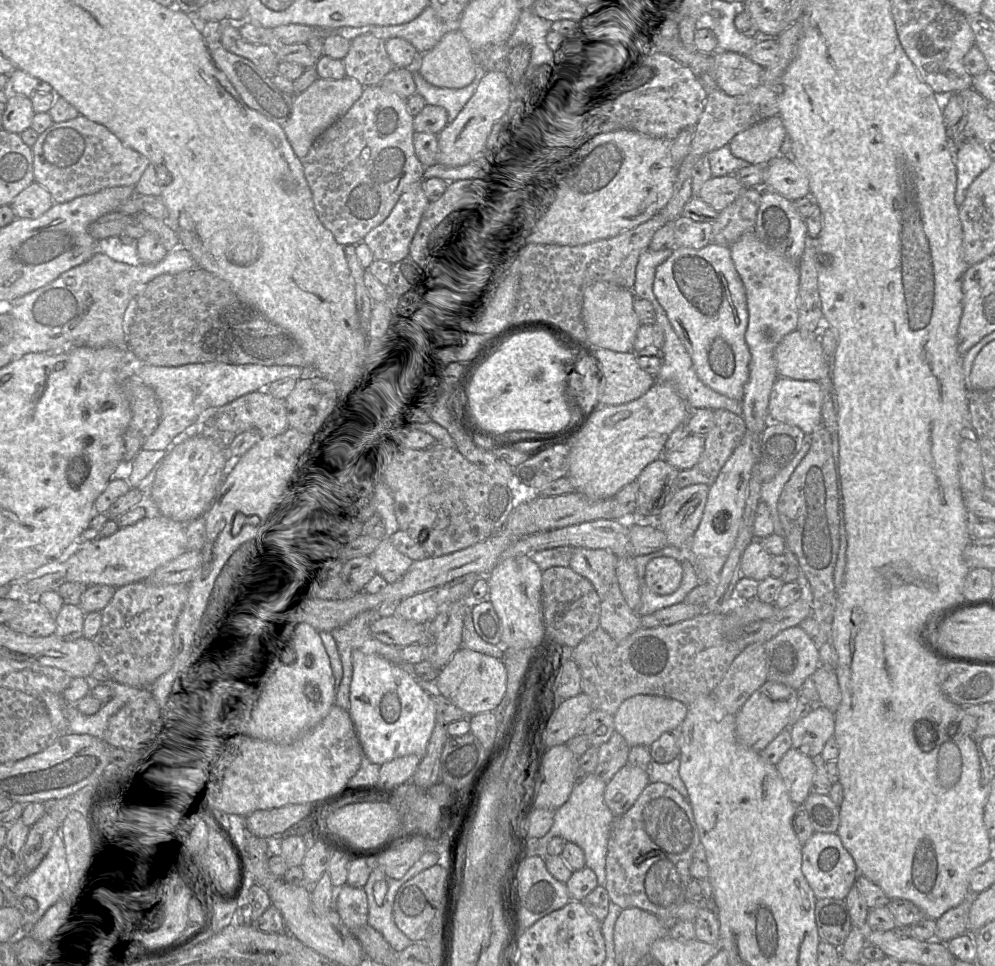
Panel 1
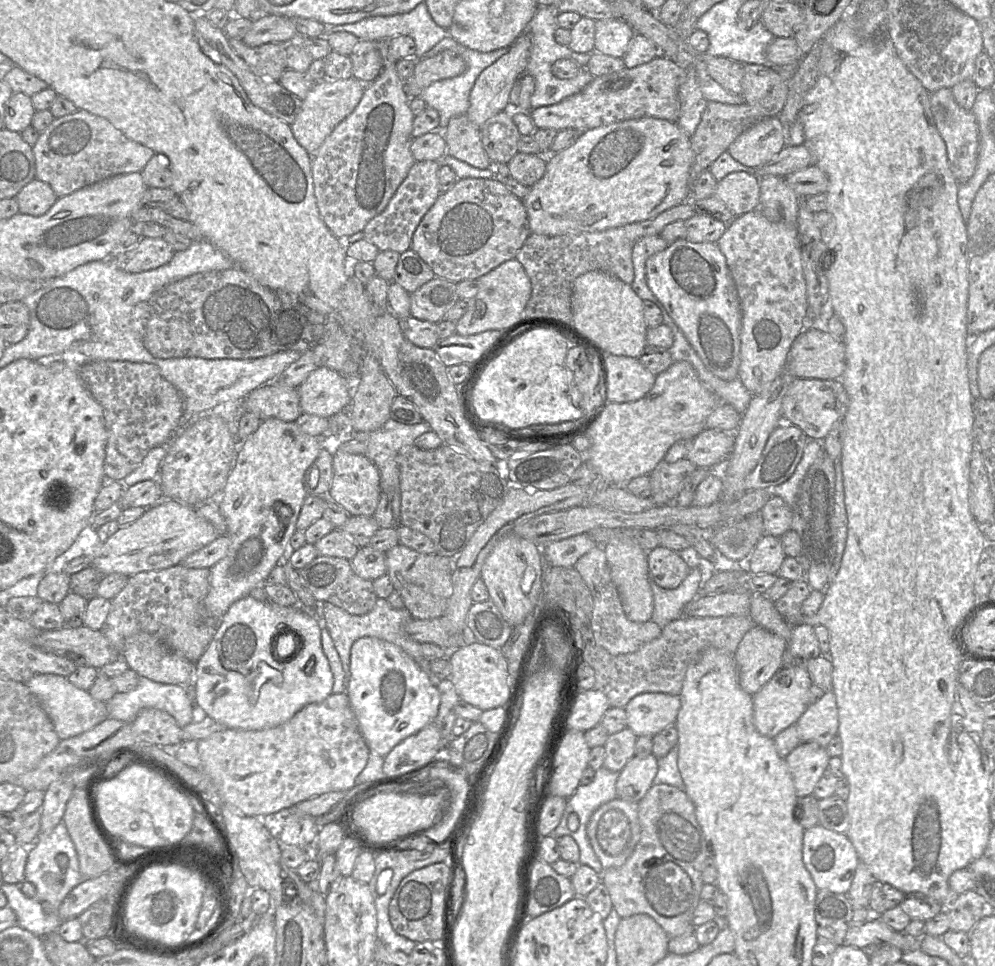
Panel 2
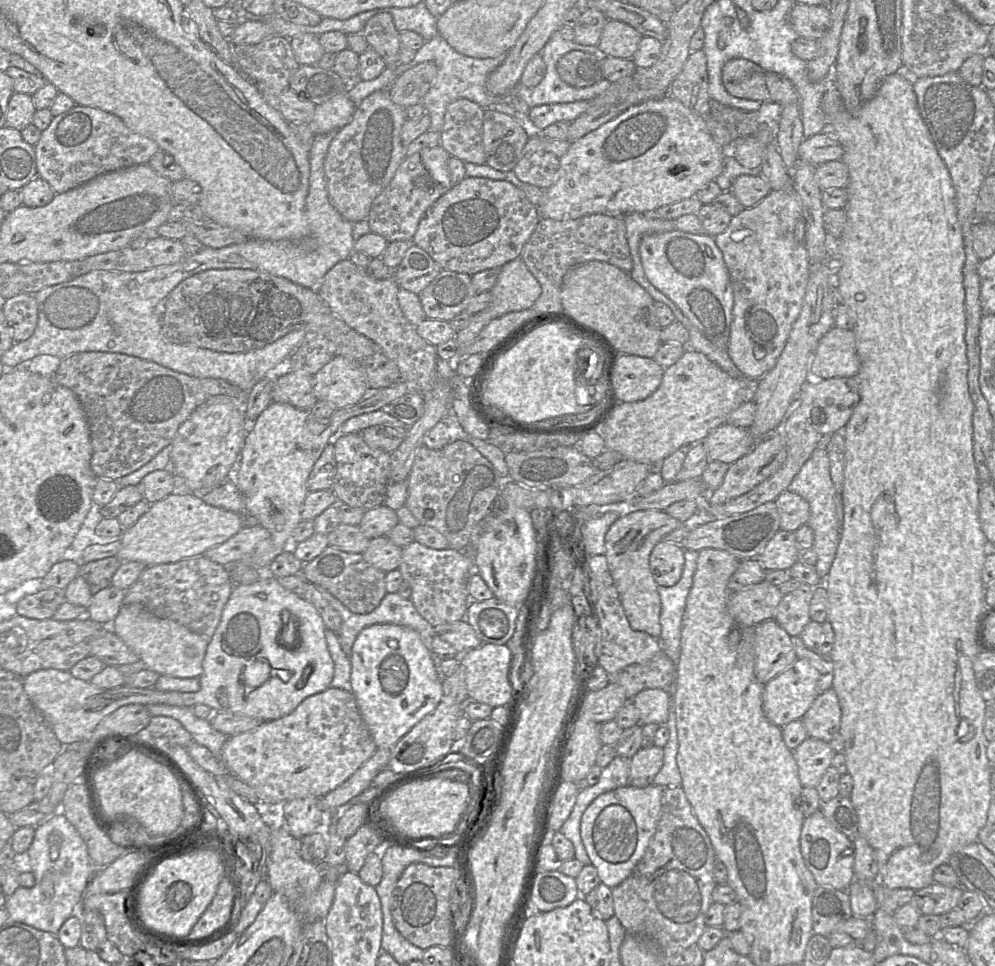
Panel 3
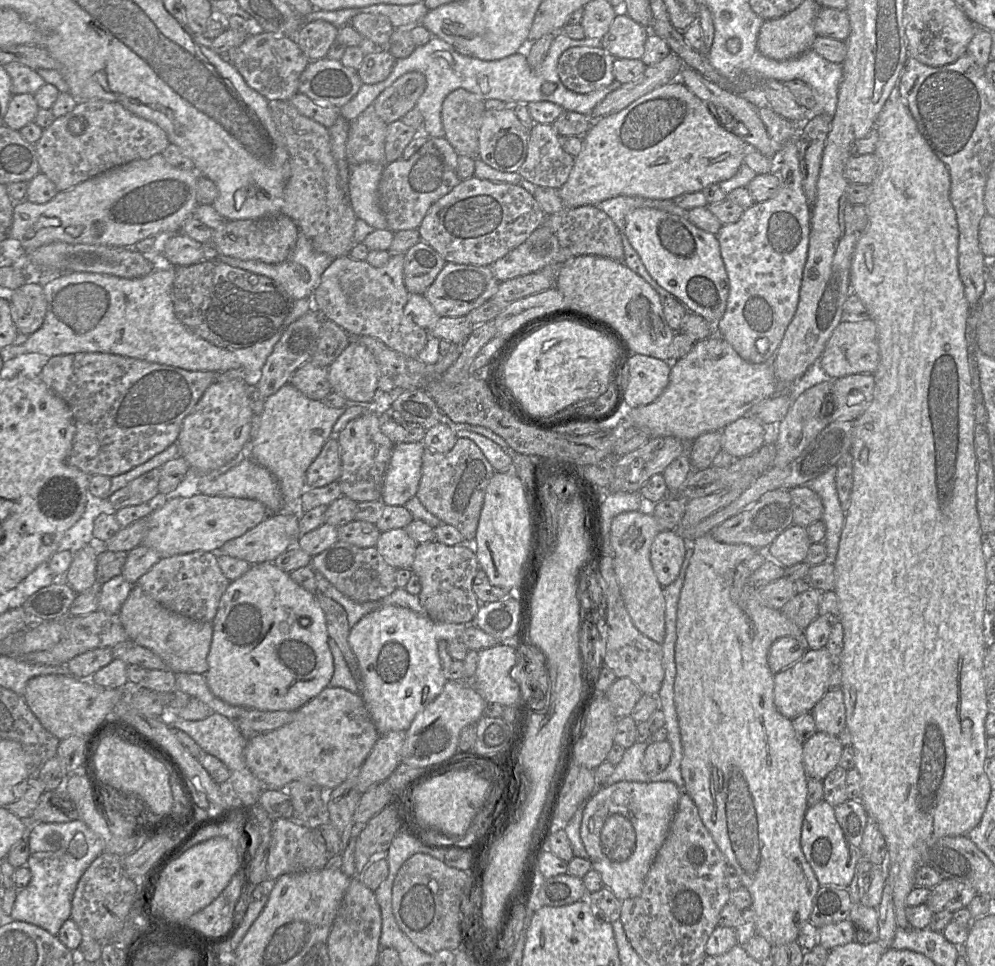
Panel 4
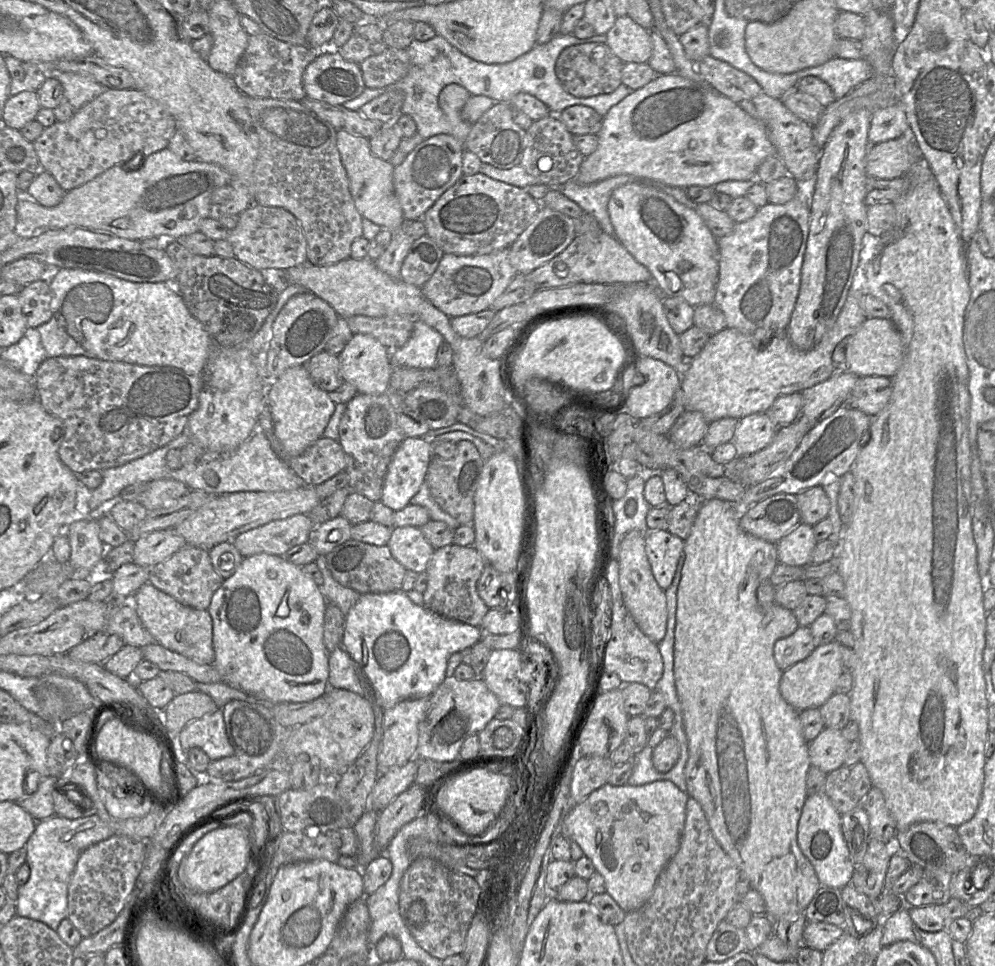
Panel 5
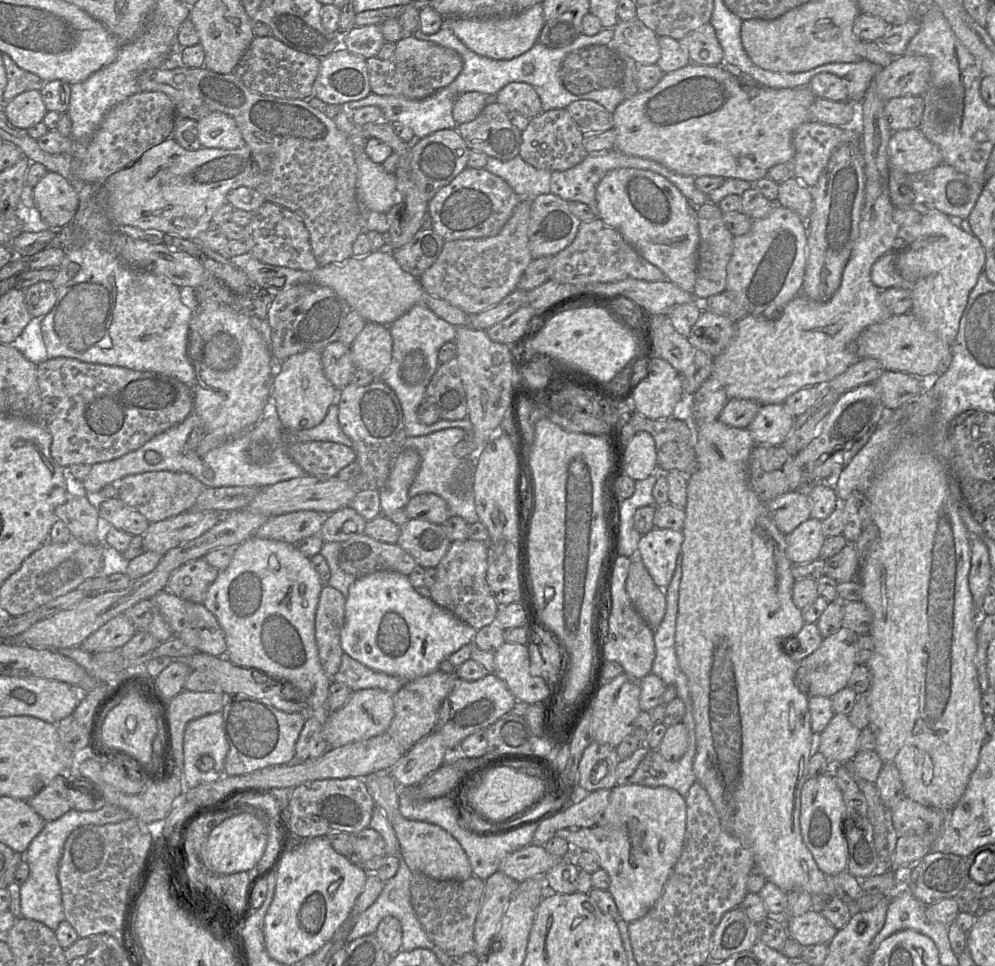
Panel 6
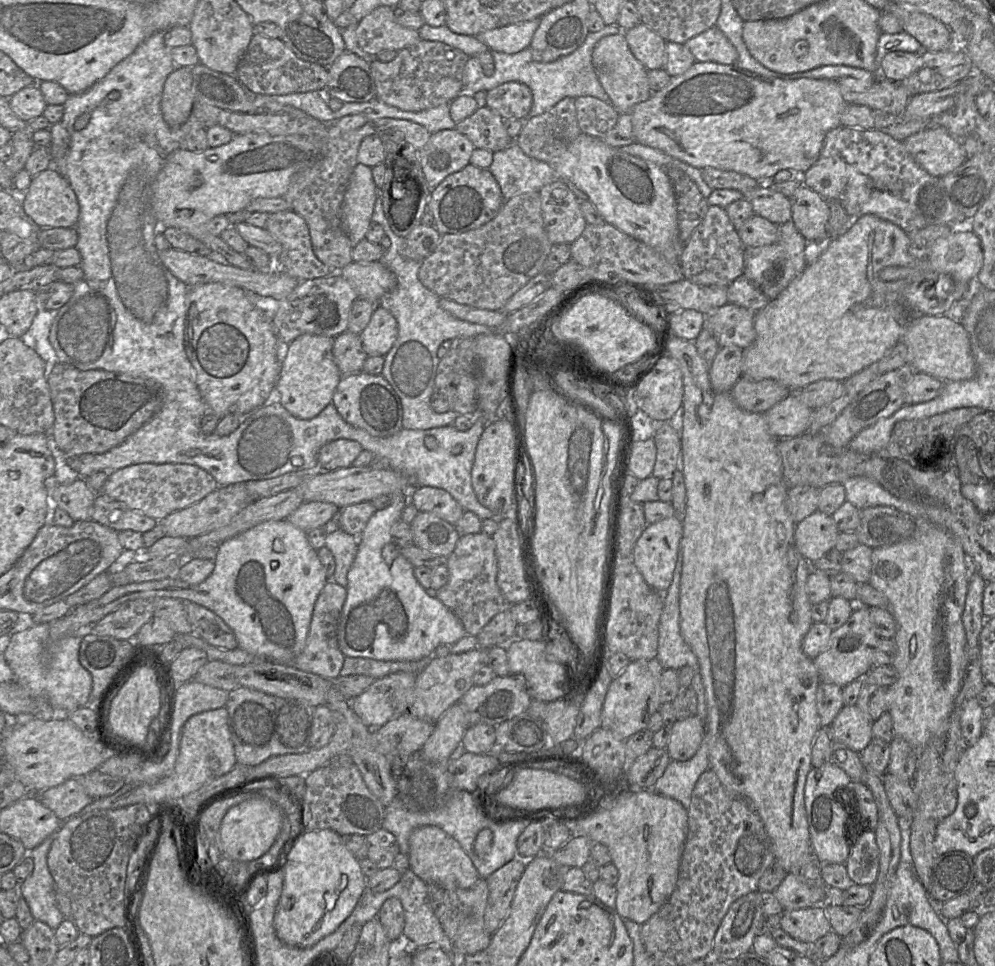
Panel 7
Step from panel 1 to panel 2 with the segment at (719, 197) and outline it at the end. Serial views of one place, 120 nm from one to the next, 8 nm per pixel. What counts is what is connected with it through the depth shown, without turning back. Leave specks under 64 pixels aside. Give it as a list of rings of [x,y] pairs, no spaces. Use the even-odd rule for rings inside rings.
[[[732,172],[717,182],[714,195],[736,216],[758,209],[760,179],[747,172]]]

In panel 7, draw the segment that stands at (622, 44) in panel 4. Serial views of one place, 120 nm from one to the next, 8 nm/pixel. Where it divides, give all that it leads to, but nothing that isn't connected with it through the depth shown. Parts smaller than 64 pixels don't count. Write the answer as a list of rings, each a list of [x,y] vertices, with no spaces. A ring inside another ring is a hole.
[[[639,23],[623,31],[628,46],[647,71],[662,69],[666,61],[666,41],[650,27]]]

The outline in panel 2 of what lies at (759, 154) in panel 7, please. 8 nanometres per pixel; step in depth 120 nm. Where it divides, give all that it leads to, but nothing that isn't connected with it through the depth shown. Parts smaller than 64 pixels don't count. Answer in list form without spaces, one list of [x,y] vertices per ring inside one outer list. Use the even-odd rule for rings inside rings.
[[[643,117],[600,126],[583,133],[572,145],[564,150],[547,156],[544,176],[530,187],[528,195],[521,199],[526,208],[531,233],[558,236],[582,232],[600,232],[610,228],[617,228],[634,222],[652,219],[660,213],[690,199],[689,171],[693,161],[691,137],[686,135],[677,122],[663,119]]]

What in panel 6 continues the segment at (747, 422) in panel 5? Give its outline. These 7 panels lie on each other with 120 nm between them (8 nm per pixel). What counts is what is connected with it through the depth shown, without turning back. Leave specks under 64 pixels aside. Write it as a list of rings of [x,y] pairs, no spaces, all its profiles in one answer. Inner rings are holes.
[[[781,404],[761,405],[758,413],[748,425],[755,445],[781,445],[788,435],[794,417]]]

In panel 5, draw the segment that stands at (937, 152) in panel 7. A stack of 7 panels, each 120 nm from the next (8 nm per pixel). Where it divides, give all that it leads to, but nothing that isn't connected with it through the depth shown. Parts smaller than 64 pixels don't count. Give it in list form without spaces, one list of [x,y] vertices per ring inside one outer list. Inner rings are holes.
[[[909,133],[872,145],[865,158],[867,179],[889,180],[901,177],[920,158],[921,150]]]

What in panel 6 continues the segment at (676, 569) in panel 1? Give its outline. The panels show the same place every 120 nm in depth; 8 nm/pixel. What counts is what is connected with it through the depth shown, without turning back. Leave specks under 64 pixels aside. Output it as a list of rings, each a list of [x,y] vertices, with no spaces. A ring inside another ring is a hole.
[[[653,528],[639,540],[637,556],[655,584],[663,590],[672,580],[683,538],[682,531]]]

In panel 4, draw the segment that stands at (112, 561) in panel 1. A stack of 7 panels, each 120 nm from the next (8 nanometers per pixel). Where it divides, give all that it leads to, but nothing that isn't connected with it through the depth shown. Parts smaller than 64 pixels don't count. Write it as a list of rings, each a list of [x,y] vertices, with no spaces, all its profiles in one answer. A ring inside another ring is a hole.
[[[202,493],[191,497],[170,497],[147,517],[147,533],[142,544],[154,549],[161,558],[194,551],[217,552],[227,541],[239,537],[268,516],[263,503],[254,499],[211,496]]]

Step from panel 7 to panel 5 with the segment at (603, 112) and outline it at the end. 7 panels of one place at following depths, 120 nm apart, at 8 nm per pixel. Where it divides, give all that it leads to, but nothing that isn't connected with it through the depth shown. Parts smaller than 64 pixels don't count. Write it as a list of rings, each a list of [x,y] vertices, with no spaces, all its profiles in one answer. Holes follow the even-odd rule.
[[[570,106],[557,116],[572,135],[597,135],[602,127],[603,117],[588,106]]]

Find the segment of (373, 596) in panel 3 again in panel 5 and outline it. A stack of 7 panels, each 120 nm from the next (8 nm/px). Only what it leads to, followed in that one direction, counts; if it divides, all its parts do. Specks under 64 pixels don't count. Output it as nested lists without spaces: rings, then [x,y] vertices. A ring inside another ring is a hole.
[[[350,539],[325,555],[333,578],[360,594],[388,593],[402,589],[406,569],[392,556],[387,545],[376,546]]]

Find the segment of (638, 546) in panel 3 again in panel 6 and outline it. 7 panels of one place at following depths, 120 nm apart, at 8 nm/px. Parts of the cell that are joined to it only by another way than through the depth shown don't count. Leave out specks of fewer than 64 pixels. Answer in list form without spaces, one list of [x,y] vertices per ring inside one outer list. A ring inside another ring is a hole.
[[[637,555],[632,559],[625,588],[635,609],[655,631],[665,615],[666,597]]]

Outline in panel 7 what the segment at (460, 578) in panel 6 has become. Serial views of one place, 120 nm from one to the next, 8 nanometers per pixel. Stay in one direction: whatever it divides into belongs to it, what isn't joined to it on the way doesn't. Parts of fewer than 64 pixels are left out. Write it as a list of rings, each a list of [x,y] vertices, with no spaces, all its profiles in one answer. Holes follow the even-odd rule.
[[[484,532],[461,535],[445,564],[449,579],[437,590],[437,598],[458,617],[467,635],[476,636],[508,605],[497,584],[498,564],[492,536]]]

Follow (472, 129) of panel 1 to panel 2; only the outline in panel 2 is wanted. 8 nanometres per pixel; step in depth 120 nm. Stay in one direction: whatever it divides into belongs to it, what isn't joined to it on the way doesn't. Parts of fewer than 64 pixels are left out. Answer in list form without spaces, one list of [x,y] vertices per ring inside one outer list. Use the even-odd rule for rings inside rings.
[[[523,32],[509,47],[508,52],[485,68],[476,79],[470,93],[470,106],[466,115],[477,127],[481,128],[489,118],[497,113],[511,110],[510,93],[516,81],[526,73],[531,45],[530,35]]]

